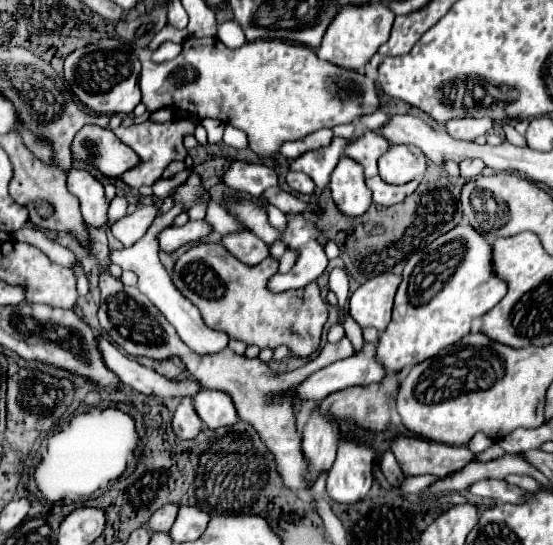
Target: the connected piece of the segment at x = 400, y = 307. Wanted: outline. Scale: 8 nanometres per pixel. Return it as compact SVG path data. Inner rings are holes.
M458 225L446 235L434 239L424 251L414 253L402 273L402 283L398 287L394 299L392 321L386 331L378 339L376 361L392 373L410 369L426 359L432 359L440 349L458 343L470 331L472 319L484 315L506 295L506 285L500 279L494 279L494 271L490 271L490 243L476 233L470 225Z

